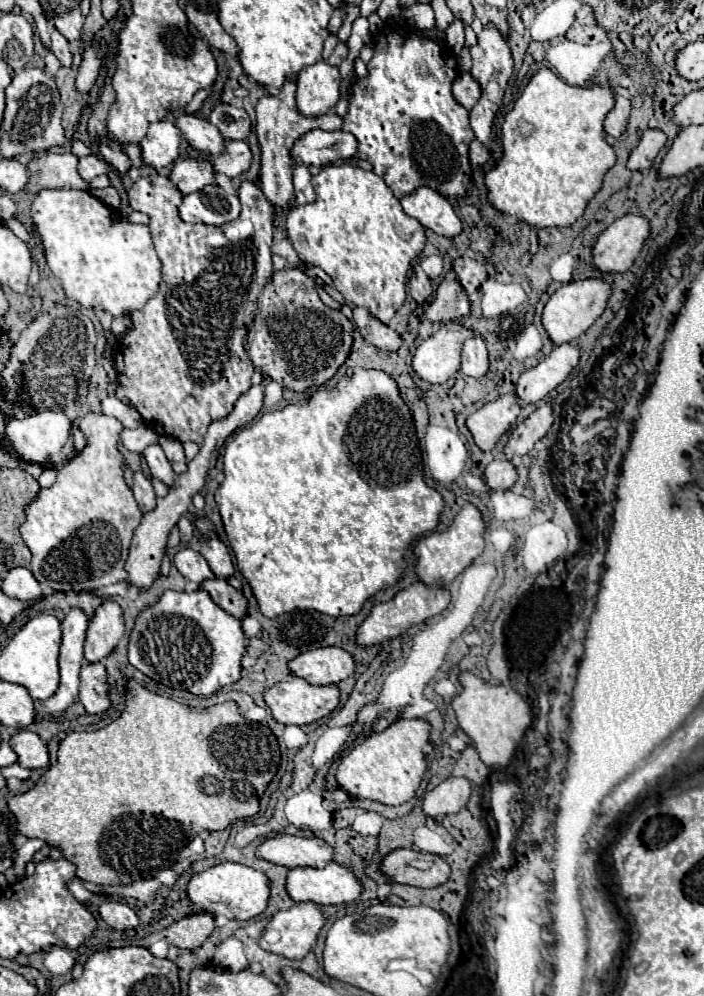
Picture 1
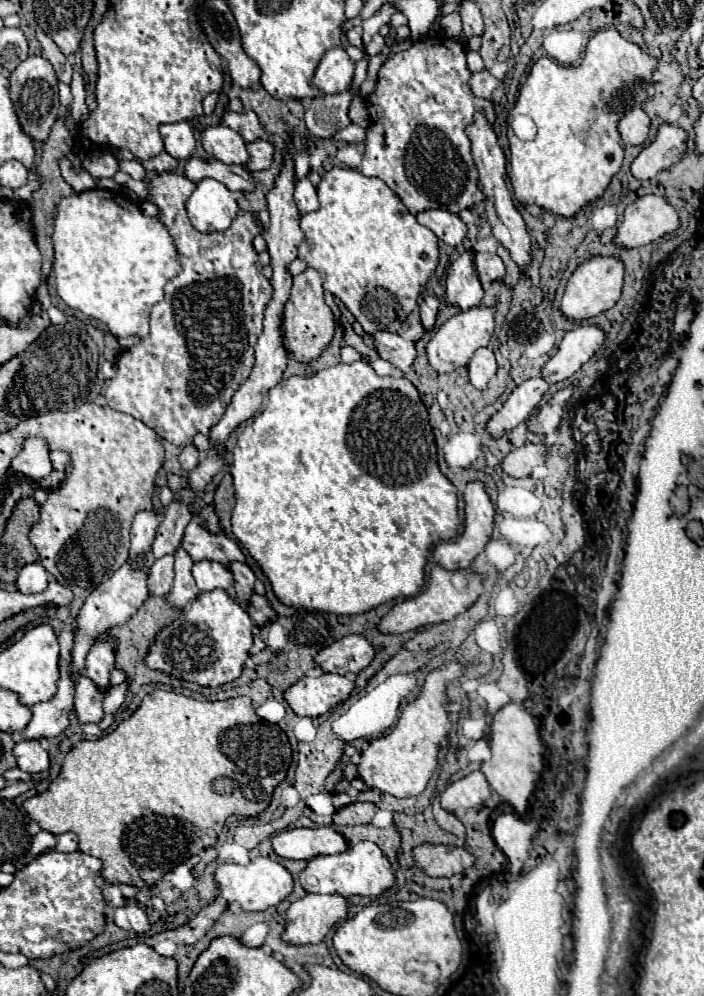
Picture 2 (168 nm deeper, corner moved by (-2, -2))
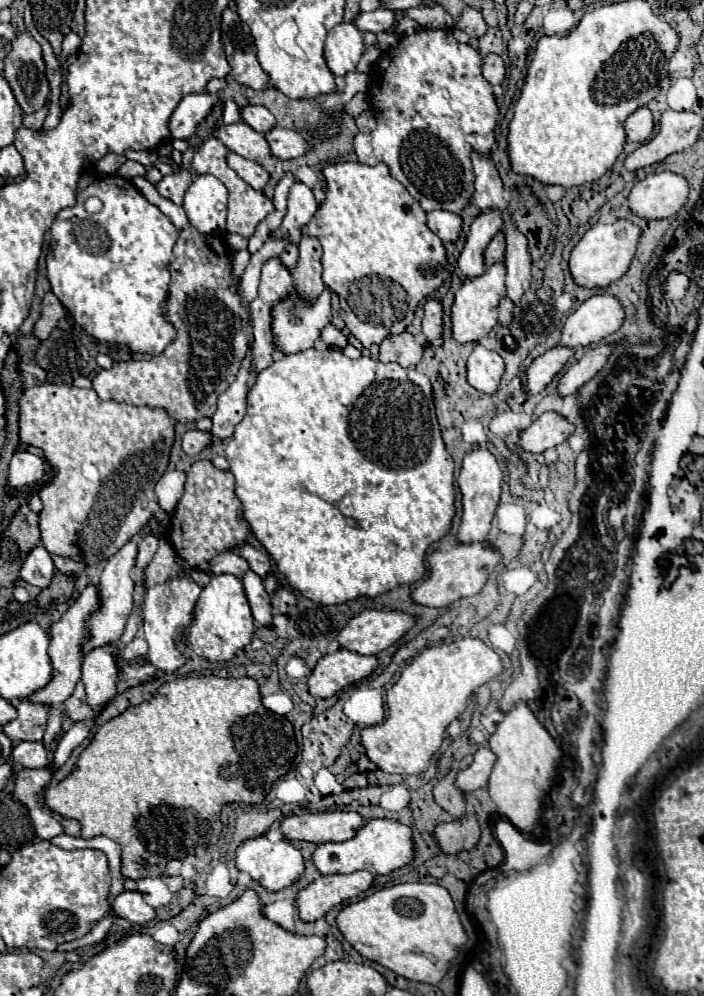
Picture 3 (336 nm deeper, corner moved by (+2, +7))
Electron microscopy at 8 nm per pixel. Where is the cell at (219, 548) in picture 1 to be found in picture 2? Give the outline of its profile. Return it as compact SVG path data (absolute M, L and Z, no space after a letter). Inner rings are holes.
M231 561L227 567L229 567L229 571L233 573L237 599L239 599L239 601L249 599L249 595L253 593L253 583L255 583L253 571L251 571L245 563L239 563L239 561Z

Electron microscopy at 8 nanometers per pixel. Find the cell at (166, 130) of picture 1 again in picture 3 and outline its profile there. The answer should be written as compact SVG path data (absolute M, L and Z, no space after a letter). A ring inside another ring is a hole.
M211 92L183 96L183 100L177 104L169 120L171 138L181 138L181 140L191 138L197 130L197 124L205 120L205 116L211 112L213 106L215 106L215 96Z

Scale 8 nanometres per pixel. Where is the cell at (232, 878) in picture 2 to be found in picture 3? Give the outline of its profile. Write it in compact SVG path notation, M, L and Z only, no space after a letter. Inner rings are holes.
M257 836L257 838L249 838L249 840L239 844L239 848L237 848L237 868L241 872L251 874L251 878L257 880L267 890L277 892L277 890L291 886L295 880L299 880L303 870L305 870L305 864L303 864L301 852L293 846L291 840L271 842L265 836Z

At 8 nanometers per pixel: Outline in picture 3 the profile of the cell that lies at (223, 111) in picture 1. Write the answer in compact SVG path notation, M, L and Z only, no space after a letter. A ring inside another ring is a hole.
M247 106L247 108L241 110L241 116L251 128L259 130L261 134L269 132L277 124L275 116L265 106Z

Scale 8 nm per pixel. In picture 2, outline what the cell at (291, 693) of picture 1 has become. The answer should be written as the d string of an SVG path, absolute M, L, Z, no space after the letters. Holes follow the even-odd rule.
M323 673L321 677L305 675L285 691L285 701L299 717L317 719L349 697L353 683L343 675Z

